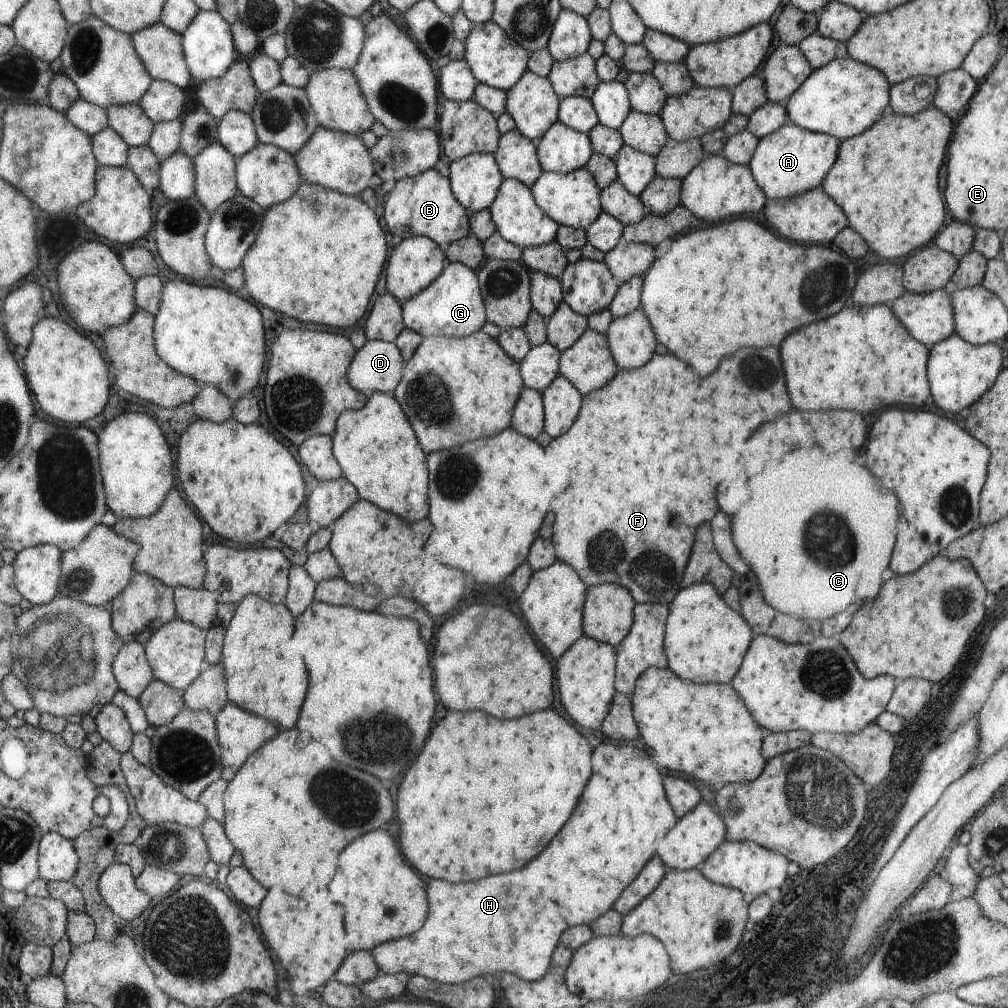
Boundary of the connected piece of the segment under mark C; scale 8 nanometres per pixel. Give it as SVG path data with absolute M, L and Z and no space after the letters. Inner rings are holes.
M822 448L788 452L788 456L782 456L780 460L770 460L768 468L764 468L762 474L752 476L748 480L748 488L750 488L750 502L744 508L740 508L740 512L736 512L736 516L730 516L732 540L736 544L740 557L750 564L751 576L763 590L768 604L784 614L804 618L809 624L814 620L818 620L821 624L826 618L836 616L850 606L858 606L864 600L874 600L878 596L878 590L882 586L882 573L889 568L892 548L894 548L894 540L896 540L894 528L897 528L900 519L900 499L892 492L882 492L878 488L878 480L872 474L868 474L868 468L860 466L856 462L854 450L836 450L834 454L826 454Z

